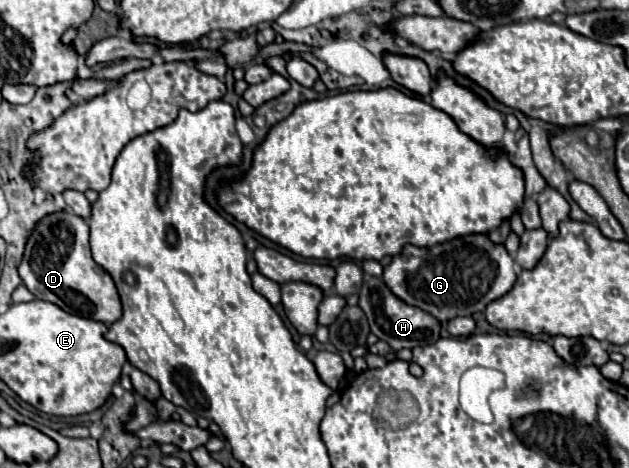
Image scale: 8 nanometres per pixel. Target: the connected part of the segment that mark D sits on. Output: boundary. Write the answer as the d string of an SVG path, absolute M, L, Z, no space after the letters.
M68 210L46 214L34 226L18 274L36 298L48 300L70 314L104 324L112 324L122 316L122 304L112 276L92 260L88 222Z

